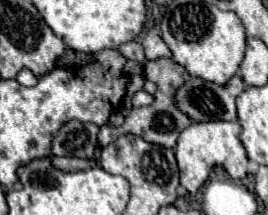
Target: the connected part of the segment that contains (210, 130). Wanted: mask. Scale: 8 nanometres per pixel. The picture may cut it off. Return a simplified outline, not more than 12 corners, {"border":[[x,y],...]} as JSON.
{"border":[[195,121],[179,135],[181,185],[195,195],[217,161],[247,175],[235,121]]}

